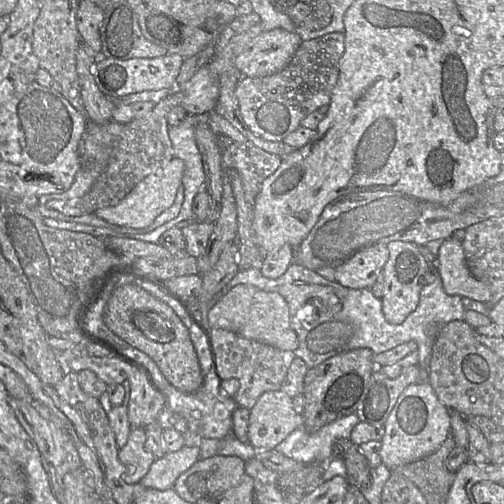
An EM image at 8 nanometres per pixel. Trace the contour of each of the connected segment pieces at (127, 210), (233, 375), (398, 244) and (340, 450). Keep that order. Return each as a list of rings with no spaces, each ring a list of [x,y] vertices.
[[[174,156],[167,164],[136,184],[118,204],[100,208],[95,213],[98,217],[114,225],[133,228],[147,227],[158,215],[174,203],[178,188],[182,184],[184,170],[185,164],[183,160]]]
[[[210,329],[216,371],[221,380],[237,379],[240,387],[233,398],[238,406],[252,409],[258,398],[267,391],[281,389],[294,351],[281,350],[268,344],[247,339],[225,329]]]
[[[391,241],[387,245],[389,259],[383,267],[384,290],[382,312],[391,324],[401,324],[418,306],[420,291],[424,286],[424,274],[429,263],[420,252],[420,246],[414,242]]]
[[[337,439],[332,445],[332,457],[340,459],[346,467],[349,487],[365,491],[372,484],[372,468],[358,445],[350,439]]]

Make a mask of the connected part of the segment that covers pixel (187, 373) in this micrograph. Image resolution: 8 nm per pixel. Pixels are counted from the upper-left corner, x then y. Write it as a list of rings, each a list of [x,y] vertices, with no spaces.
[[[125,284],[109,297],[103,320],[115,335],[152,358],[175,388],[184,393],[200,389],[204,376],[189,329],[164,301],[138,285]]]

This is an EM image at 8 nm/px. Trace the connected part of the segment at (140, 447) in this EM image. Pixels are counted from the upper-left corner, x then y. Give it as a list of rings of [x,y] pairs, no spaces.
[[[133,428],[126,445],[119,449],[118,458],[124,466],[123,479],[127,484],[139,483],[156,460],[146,449],[146,440],[145,428]]]

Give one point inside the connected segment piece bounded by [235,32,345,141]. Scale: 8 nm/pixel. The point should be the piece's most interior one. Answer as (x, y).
(273, 106)

